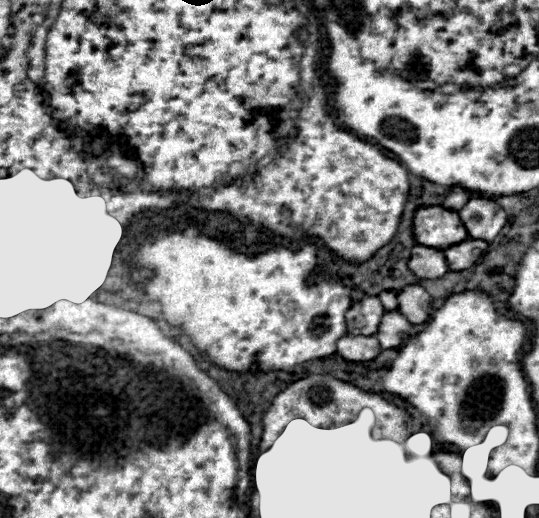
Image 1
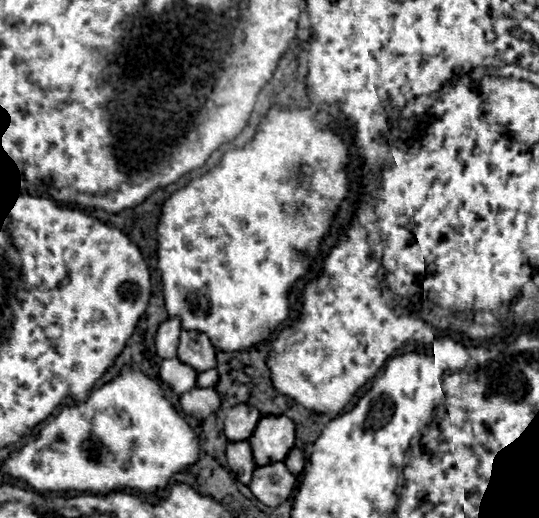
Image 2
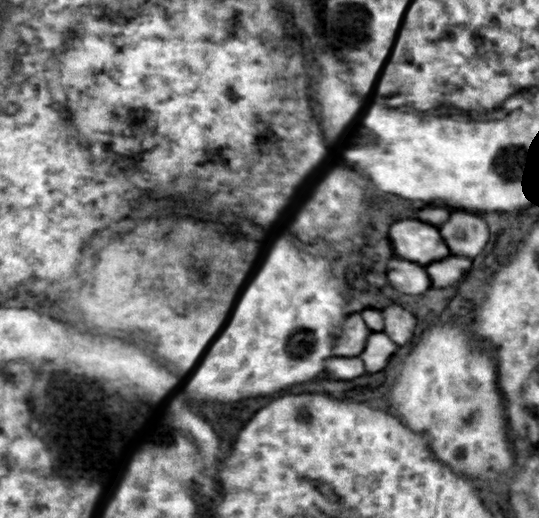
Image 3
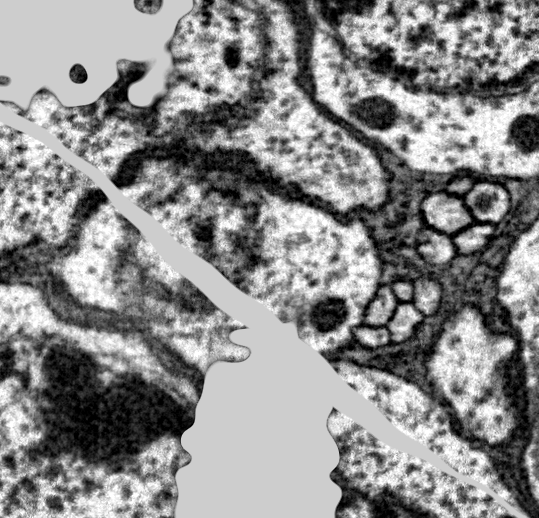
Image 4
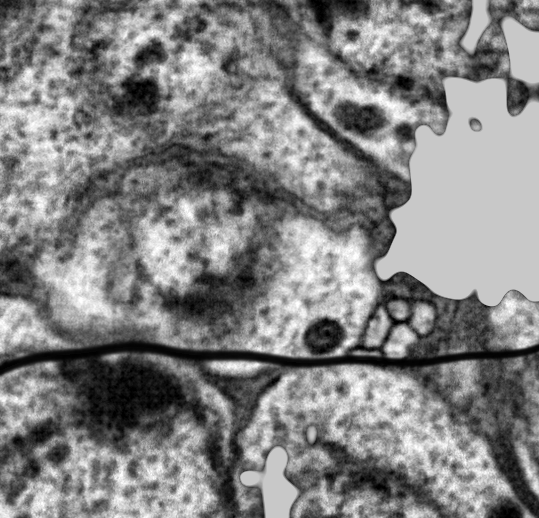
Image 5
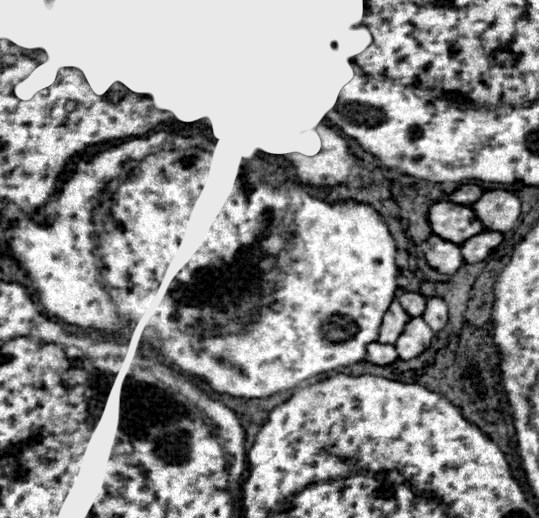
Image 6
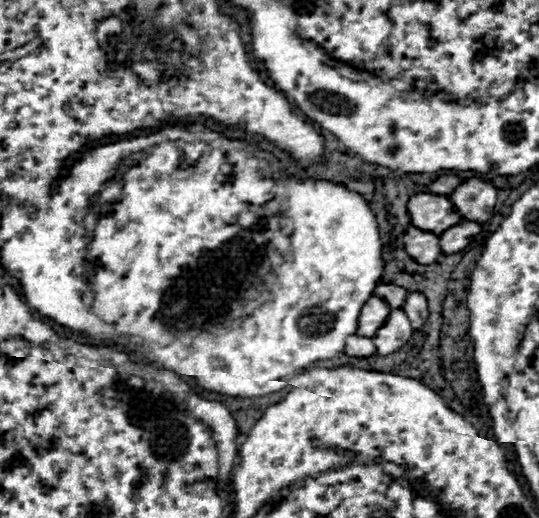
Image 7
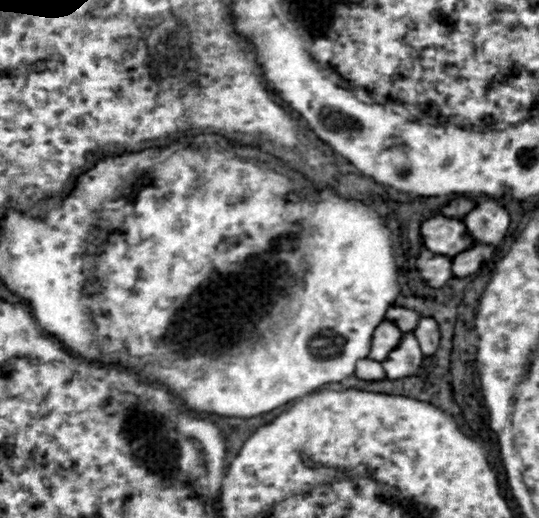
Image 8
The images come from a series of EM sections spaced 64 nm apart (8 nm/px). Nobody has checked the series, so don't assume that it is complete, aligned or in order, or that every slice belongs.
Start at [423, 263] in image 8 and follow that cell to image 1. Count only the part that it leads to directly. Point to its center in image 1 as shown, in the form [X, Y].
[427, 263]

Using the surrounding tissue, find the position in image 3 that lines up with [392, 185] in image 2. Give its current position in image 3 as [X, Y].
[168, 188]

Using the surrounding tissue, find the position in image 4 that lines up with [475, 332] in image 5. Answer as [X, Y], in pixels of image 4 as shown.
[481, 313]

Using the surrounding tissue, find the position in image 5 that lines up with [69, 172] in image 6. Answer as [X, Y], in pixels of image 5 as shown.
[82, 188]

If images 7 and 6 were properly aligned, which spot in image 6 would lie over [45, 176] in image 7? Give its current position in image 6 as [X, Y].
[41, 172]

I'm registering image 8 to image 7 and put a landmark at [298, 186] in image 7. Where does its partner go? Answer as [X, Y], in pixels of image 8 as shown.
[311, 208]

